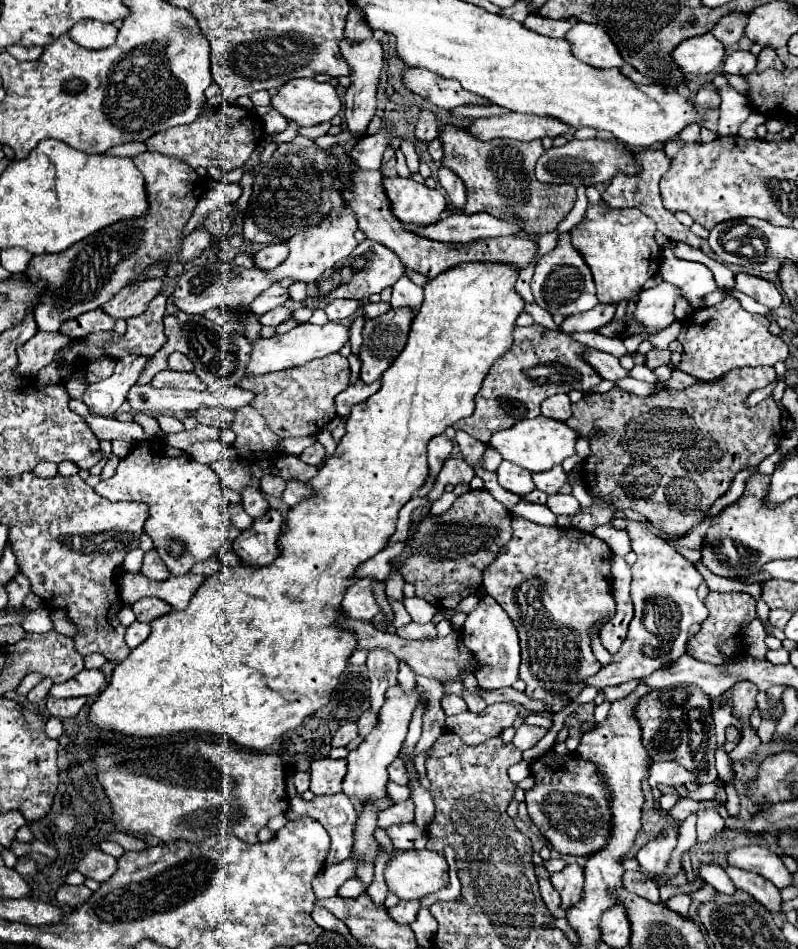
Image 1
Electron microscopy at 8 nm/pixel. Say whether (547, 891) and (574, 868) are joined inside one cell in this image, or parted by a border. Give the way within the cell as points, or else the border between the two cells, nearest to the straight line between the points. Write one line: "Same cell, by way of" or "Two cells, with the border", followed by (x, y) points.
Two cells, with the border (550, 879), (552, 885), (554, 886), (554, 889), (556, 889), (556, 891), (558, 891), (558, 893), (560, 894), (560, 909), (562, 910), (562, 913)

